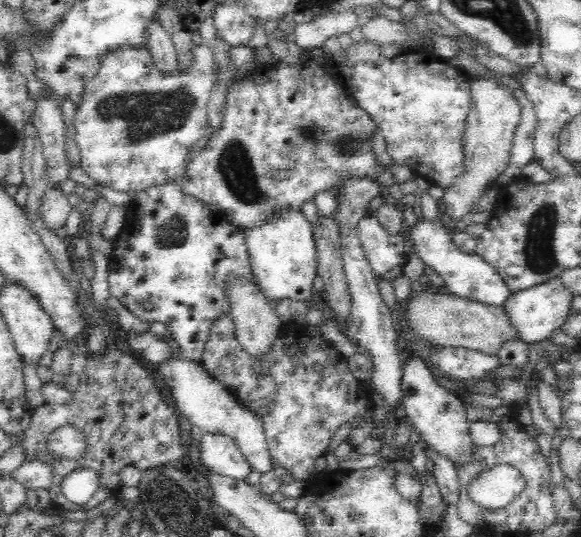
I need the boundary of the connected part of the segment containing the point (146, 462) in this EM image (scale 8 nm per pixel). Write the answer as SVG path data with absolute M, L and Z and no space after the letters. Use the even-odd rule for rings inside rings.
M108 350L104 360L87 360L84 372L79 378L79 387L74 393L74 400L79 408L62 406L62 410L52 410L53 405L43 404L33 410L33 418L22 434L22 445L27 460L50 461L55 469L53 486L47 489L51 507L57 510L90 510L102 504L104 500L119 492L120 470L132 465L140 471L149 468L163 467L168 462L182 460L186 454L186 446L182 442L180 422L174 410L162 400L162 392L156 386L154 378L148 374L144 366L140 366L128 352ZM62 426L74 426L84 434L86 448L82 456L55 456L49 449L57 430ZM90 468L99 476L99 487L94 496L83 506L75 506L62 500L61 482L67 474Z

